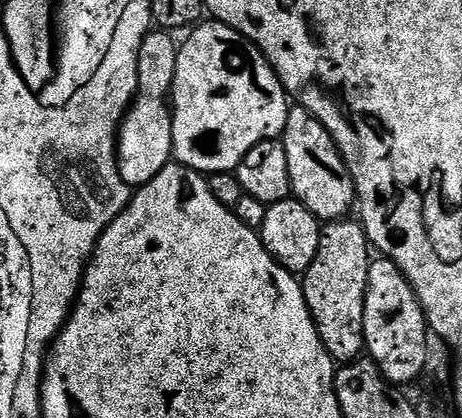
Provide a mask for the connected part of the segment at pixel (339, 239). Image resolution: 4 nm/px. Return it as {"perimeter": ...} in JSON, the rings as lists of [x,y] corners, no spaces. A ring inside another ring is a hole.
{"perimeter":[[[345,216],[338,222],[321,225],[318,256],[314,256],[314,264],[310,264],[310,268],[302,276],[304,299],[312,313],[320,342],[336,364],[357,361],[365,353],[366,284],[374,261],[364,225],[358,220],[352,219],[351,222],[350,219],[351,217]]]}

